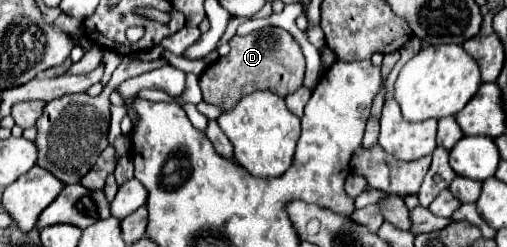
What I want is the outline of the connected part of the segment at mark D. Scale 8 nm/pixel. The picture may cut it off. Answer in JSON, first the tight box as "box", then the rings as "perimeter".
{"box":[200,26,306,112],"perimeter":[[[266,26],[246,36],[234,36],[230,40],[230,54],[208,64],[200,74],[200,90],[204,102],[220,106],[222,112],[228,112],[236,106],[236,102],[254,90],[270,90],[280,98],[294,94],[302,86],[304,72],[306,60],[294,36],[284,28]]]}

